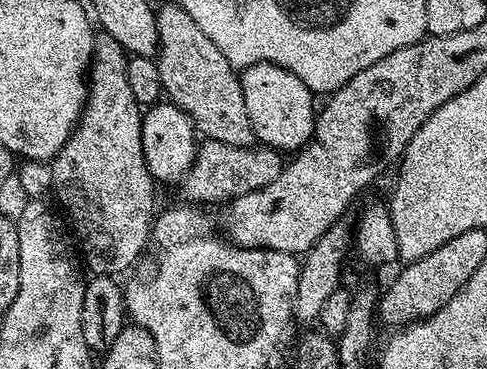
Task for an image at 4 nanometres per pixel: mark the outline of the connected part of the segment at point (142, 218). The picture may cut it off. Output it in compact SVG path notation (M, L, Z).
M99 34L99 35L96 35L96 37L95 37L95 49L94 49L94 50L93 50L93 54L92 54L92 55L91 55L91 66L90 66L90 69L89 69L89 83L88 83L88 86L87 86L87 103L86 103L86 104L84 104L84 105L83 105L83 113L82 113L82 114L80 114L80 115L79 115L79 120L78 120L78 121L77 121L77 123L75 123L75 128L74 128L74 129L73 129L73 130L72 130L72 131L71 131L71 136L70 136L70 137L69 137L69 139L68 139L68 140L67 140L67 141L66 141L66 142L65 142L65 146L64 146L64 147L63 147L63 149L61 149L61 151L59 151L59 153L57 153L57 154L56 154L56 155L55 155L55 158L54 158L54 160L52 160L52 161L50 161L50 164L49 164L49 165L50 165L50 169L51 169L51 174L52 174L52 189L53 189L53 196L56 196L56 198L57 198L57 199L59 199L59 204L60 204L60 205L59 205L59 204L58 204L58 207L59 207L59 208L60 208L60 209L62 209L62 211L63 211L63 212L64 212L64 213L65 213L65 216L66 216L66 212L65 212L65 211L67 211L67 216L68 216L68 217L67 217L67 216L66 216L66 219L67 219L67 220L68 220L68 221L69 221L69 224L70 224L70 220L69 220L69 219L71 219L71 224L72 224L72 226L73 226L73 227L75 227L75 236L76 236L76 237L75 237L75 236L74 236L74 239L75 239L75 240L76 240L76 241L77 241L77 244L78 244L78 240L77 240L77 239L79 239L79 244L80 244L80 245L79 245L79 244L78 244L78 247L79 247L79 248L80 248L80 249L82 249L82 248L81 248L81 247L83 247L83 248L84 248L84 252L81 252L81 260L82 260L82 263L83 263L83 264L84 264L84 265L86 265L86 267L87 267L87 268L88 268L88 269L90 269L90 268L89 268L89 267L91 267L91 268L92 268L92 269L91 269L91 270L90 270L90 271L91 271L91 272L92 272L92 273L94 273L94 275L96 275L96 276L114 276L114 277L118 277L118 276L119 276L119 275L120 275L120 273L119 273L119 272L123 272L123 271L125 271L125 270L126 270L126 268L127 268L127 267L129 267L129 266L130 266L130 264L131 264L131 263L133 263L133 264L132 264L132 265L134 265L134 264L135 264L135 263L136 263L136 261L138 261L138 260L139 260L139 259L140 259L140 257L142 257L142 256L143 256L143 255L144 255L144 253L143 253L143 254L142 254L142 252L143 252L143 247L145 247L145 246L146 246L146 247L148 247L148 244L149 244L149 241L150 241L150 238L151 238L151 229L152 229L152 227L153 227L153 225L154 225L154 222L155 222L155 217L156 217L156 215L157 215L157 207L156 207L156 208L155 208L155 188L156 188L156 189L157 189L157 182L156 182L156 181L155 181L155 180L154 180L154 178L153 178L153 177L151 177L151 175L150 175L150 174L149 174L149 166L148 166L148 165L147 165L147 163L146 163L146 162L145 162L145 154L144 154L144 153L143 153L143 143L142 143L142 142L141 142L141 134L142 134L142 133L143 133L143 112L142 112L142 111L141 111L141 107L140 107L140 104L139 104L139 103L137 103L137 102L136 102L136 101L135 101L135 99L134 99L134 98L133 98L133 93L131 93L131 92L130 92L130 91L129 91L129 78L125 78L125 70L126 70L126 69L127 69L127 58L128 58L128 53L126 53L126 52L124 52L124 50L123 50L123 47L121 47L121 46L120 46L120 45L119 45L119 44L118 44L118 43L117 43L117 42L116 42L116 40L115 40L115 39L114 39L114 38L113 38L113 37L112 37L112 36L109 36L109 35L106 35L106 34Z

